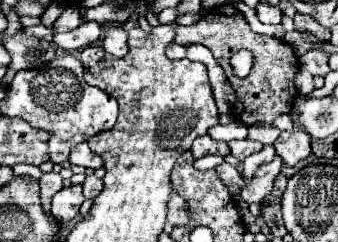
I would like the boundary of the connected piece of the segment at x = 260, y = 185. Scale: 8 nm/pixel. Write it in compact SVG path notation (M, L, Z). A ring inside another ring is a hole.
M276 155L270 163L266 165L260 165L254 179L250 183L246 183L240 191L240 199L246 201L248 205L252 203L262 203L262 199L272 191L272 185L274 185L274 179L276 175L280 173L284 161Z

